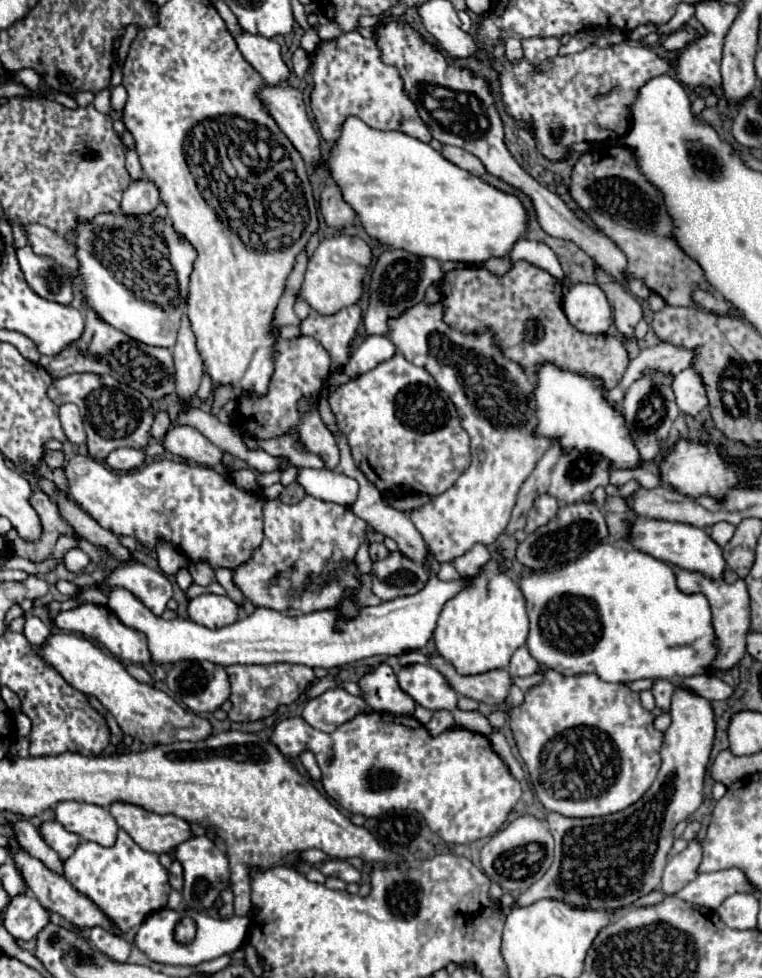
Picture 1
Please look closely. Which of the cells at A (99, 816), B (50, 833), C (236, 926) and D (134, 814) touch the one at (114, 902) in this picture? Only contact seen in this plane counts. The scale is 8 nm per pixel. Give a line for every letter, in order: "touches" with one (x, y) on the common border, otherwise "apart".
A: touches (103, 845)
B: touches (73, 852)
C: touches (145, 919)
D: touches (137, 843)

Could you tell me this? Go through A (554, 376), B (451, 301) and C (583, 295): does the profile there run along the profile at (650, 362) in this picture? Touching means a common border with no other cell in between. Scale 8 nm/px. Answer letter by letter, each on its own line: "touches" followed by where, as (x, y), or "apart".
A: touches (608, 403)
B: touches (621, 376)
C: apart

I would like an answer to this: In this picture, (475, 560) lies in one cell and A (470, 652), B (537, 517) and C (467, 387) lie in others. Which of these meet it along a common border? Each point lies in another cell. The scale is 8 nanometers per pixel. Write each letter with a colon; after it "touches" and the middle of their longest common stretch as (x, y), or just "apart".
A: touches (479, 568)
B: apart
C: touches (469, 549)

